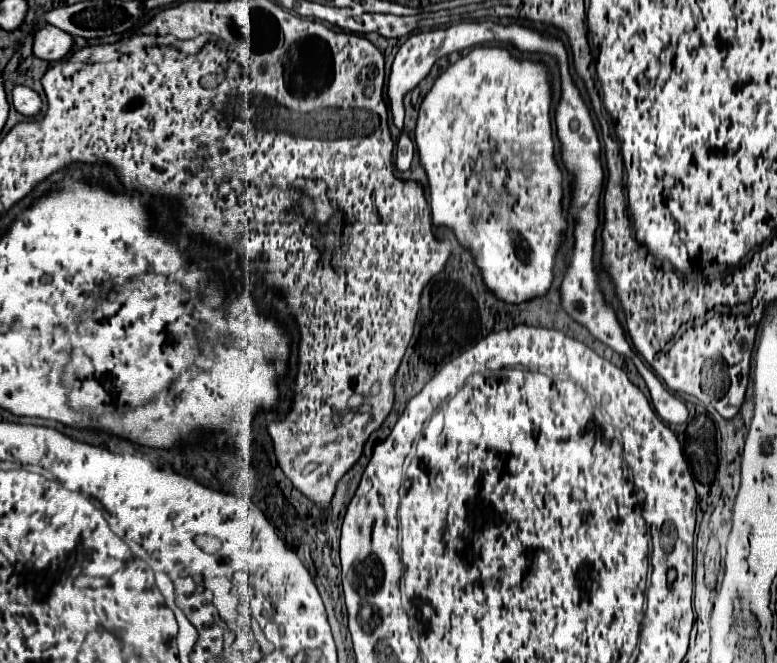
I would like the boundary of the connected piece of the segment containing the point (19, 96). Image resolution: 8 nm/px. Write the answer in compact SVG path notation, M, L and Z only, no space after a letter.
M15 86L11 92L11 102L15 110L21 112L23 116L35 116L41 110L39 96L27 86Z

